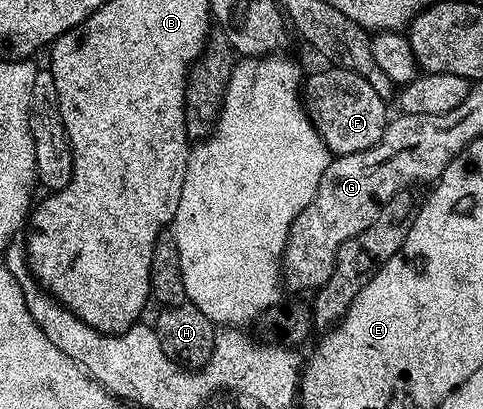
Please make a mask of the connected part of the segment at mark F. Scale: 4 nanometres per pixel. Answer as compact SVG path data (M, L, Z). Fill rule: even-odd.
M329 68L329 71L321 70L318 74L313 74L304 79L303 82L303 105L309 111L309 119L313 121L313 127L319 132L319 136L325 142L325 147L329 149L330 155L350 154L351 152L363 152L367 148L374 146L383 136L387 125L387 117L385 118L386 99L379 96L379 92L375 92L375 88L371 88L371 84L367 84L367 80L363 80L363 76L359 76L353 70L348 68Z

